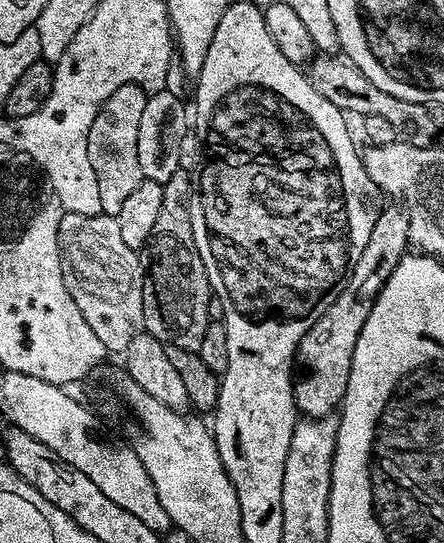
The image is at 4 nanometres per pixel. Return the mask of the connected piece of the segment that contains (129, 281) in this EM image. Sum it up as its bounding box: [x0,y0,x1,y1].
[58,212,143,354]

